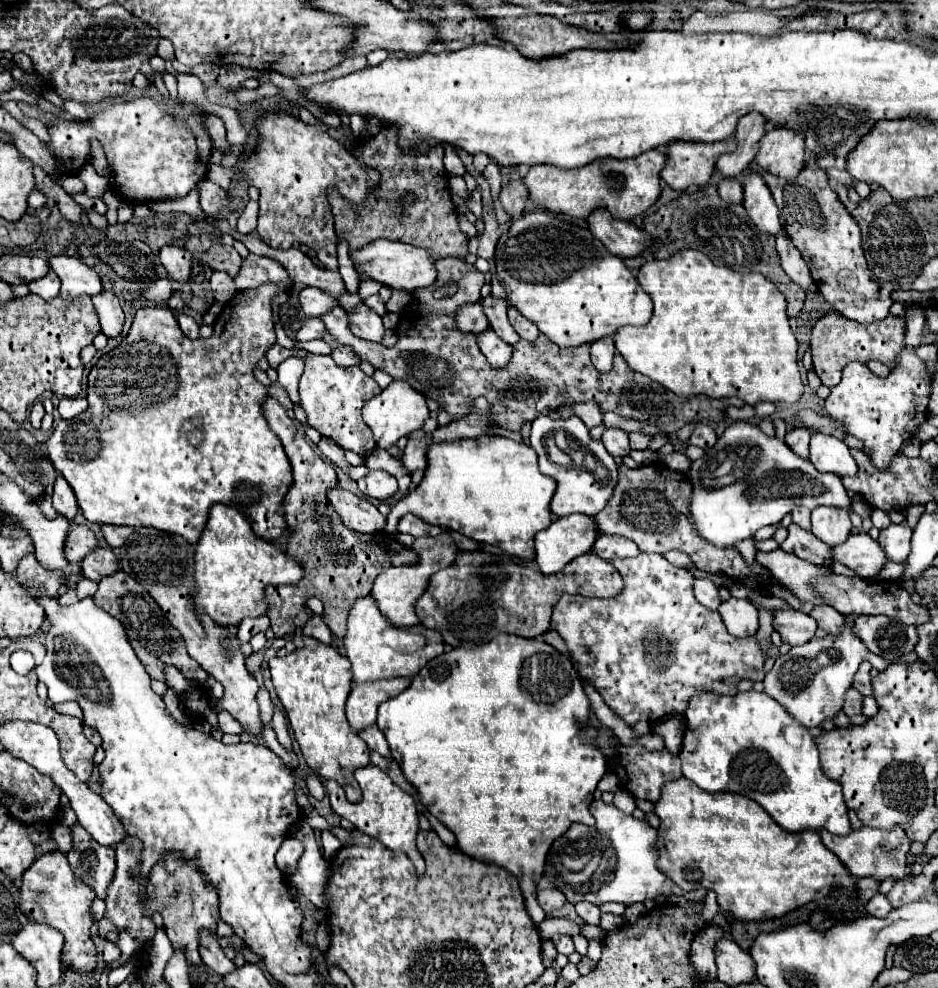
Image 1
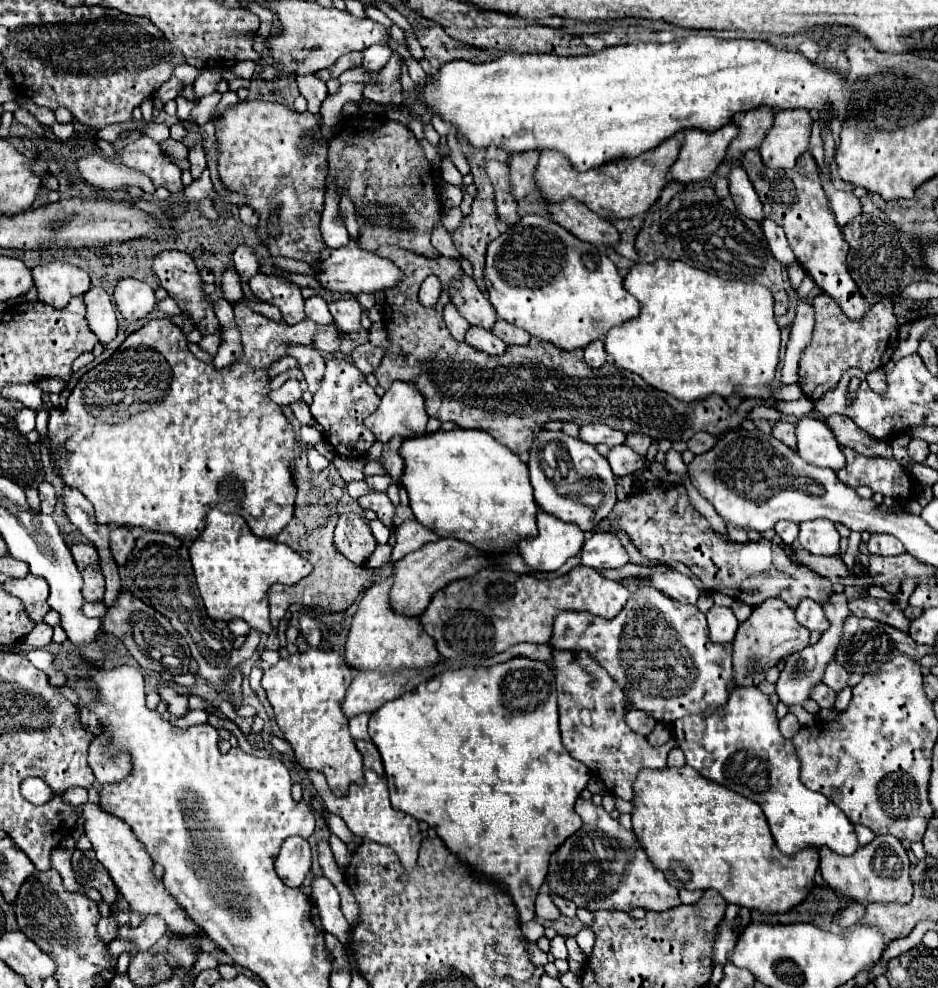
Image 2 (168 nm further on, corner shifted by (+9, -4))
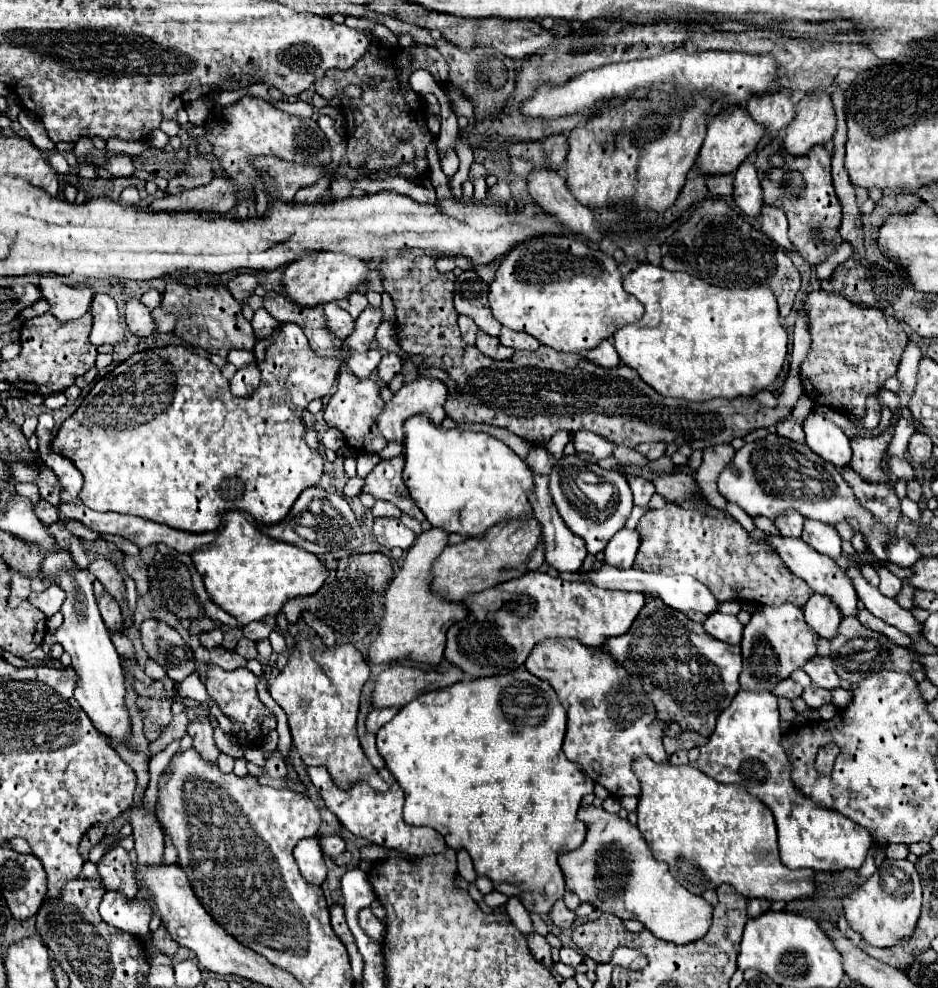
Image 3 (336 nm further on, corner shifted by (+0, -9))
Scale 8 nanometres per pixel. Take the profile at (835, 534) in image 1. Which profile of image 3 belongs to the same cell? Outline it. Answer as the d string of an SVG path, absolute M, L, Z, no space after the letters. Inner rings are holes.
M807 519L801 539L821 555L827 555L831 559L841 557L841 537L835 527L825 527L825 523L809 523Z

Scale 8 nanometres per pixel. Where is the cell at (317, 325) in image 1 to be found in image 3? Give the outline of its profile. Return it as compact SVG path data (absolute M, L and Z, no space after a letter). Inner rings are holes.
M351 351L349 357L345 357L345 365L351 369L351 373L359 379L365 379L371 375L371 371L377 367L381 359L379 351L367 351L367 353L357 353Z

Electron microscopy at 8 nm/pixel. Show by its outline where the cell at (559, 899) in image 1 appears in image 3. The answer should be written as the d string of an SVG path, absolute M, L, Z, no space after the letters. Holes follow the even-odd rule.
M559 899L559 901L553 905L553 909L549 911L549 919L551 919L557 927L571 927L571 923L575 921L575 913L569 911L569 909L565 907L565 903Z

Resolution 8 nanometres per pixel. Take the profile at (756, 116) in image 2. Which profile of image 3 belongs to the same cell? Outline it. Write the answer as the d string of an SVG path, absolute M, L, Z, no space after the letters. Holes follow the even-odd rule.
M777 91L777 95L749 99L747 111L753 117L753 121L765 127L767 135L775 135L793 121L795 105L791 101L791 91Z

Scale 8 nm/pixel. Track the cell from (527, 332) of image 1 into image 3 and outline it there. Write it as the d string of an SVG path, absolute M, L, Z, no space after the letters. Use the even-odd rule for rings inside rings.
M503 327L501 329L501 335L499 335L499 341L505 345L505 347L513 347L513 349L527 349L527 351L535 351L541 343L527 335L527 333L521 333L521 331L513 331L513 329L507 329Z

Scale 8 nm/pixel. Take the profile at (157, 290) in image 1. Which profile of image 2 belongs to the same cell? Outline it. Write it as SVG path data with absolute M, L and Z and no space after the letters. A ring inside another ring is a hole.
M134 278L120 280L116 284L114 298L116 298L120 314L130 322L146 318L156 306L154 290L148 284L134 280Z

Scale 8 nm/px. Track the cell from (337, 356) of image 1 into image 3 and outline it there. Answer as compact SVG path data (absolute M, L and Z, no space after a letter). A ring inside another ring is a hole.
M395 353L385 355L385 357L379 361L379 367L377 367L377 373L379 373L381 381L387 385L387 383L401 371L401 365L403 365L403 361L397 359Z

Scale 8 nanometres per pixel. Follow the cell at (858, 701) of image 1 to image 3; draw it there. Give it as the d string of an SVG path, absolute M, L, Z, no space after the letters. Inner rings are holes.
M815 685L805 687L801 697L805 699L805 703L807 703L809 707L815 707L815 709L819 709L819 707L823 707L823 705L827 705L827 703L831 703L831 701L833 701L833 699L831 699L831 691L829 691L829 689L815 687Z

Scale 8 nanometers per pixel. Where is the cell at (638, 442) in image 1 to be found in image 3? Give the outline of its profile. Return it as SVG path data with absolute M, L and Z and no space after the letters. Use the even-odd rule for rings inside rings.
M639 443L635 449L647 459L659 459L665 453L665 443Z

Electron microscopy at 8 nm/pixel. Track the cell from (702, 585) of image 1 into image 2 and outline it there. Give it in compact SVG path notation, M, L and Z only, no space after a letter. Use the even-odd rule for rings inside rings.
M676 570L654 572L654 574L646 576L646 580L652 588L660 590L662 594L666 594L668 598L672 598L680 604L696 604L698 596L700 596L692 578L688 578L686 574L676 572Z

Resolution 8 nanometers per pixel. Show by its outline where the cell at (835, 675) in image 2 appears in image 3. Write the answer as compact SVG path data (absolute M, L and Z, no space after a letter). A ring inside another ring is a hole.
M815 655L815 659L811 659L809 663L805 663L805 669L803 669L815 685L819 687L825 687L825 689L835 689L835 687L841 687L841 679L839 675L835 673L833 669L833 663L829 657L819 657Z

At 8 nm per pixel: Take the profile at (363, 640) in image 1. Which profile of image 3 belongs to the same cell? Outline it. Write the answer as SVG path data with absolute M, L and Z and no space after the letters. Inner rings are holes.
M433 527L429 531L423 531L415 539L413 547L407 551L399 573L393 577L393 581L385 591L385 605L383 605L385 613L379 623L377 637L369 645L369 655L367 655L367 661L371 665L385 665L399 661L437 665L443 659L445 633L449 625L467 615L461 603L441 601L435 595L431 595L427 587L431 563L433 559L437 559L437 555L443 551L445 545L447 545L447 533Z

